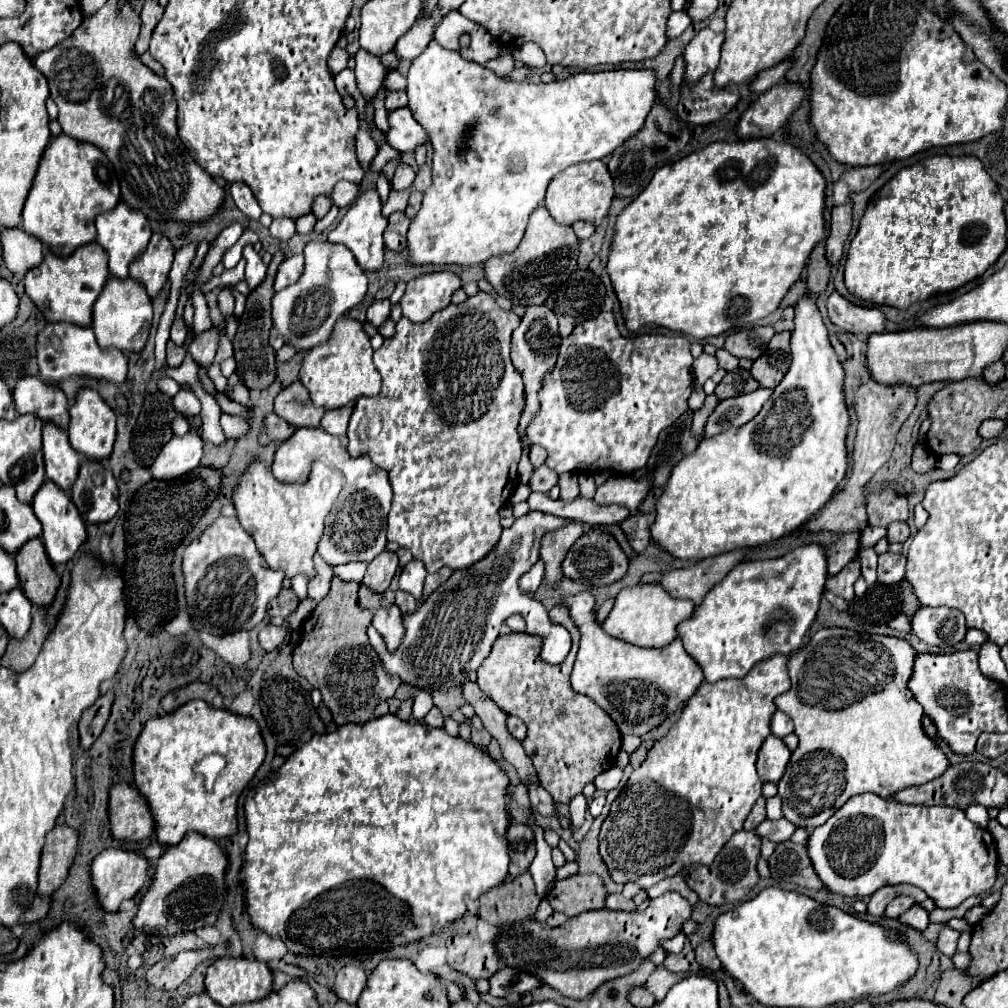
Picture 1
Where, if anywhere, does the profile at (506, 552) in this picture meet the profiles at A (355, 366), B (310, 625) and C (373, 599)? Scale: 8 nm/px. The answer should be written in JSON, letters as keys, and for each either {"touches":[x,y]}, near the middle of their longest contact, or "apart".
{"A":"apart","B":{"touches":[378,659]},"C":"apart"}

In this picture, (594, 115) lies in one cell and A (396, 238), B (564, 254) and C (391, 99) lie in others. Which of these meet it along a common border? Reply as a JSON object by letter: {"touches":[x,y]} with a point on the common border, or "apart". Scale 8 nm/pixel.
{"A":{"touches":[406,235]},"B":{"touches":[520,240]},"C":{"touches":[407,97]}}

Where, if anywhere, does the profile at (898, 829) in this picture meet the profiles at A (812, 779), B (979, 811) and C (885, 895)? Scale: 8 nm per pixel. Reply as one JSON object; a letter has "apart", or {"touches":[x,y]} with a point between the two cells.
{"A":{"touches":[849,799]},"B":{"touches":[972,821]},"C":{"touches":[902,883]}}

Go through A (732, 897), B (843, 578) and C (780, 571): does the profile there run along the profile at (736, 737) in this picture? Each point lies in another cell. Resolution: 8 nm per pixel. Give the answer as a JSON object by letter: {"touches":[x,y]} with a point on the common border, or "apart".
{"A":{"touches":[716,854]},"B":"apart","C":{"touches":[750,669]}}

